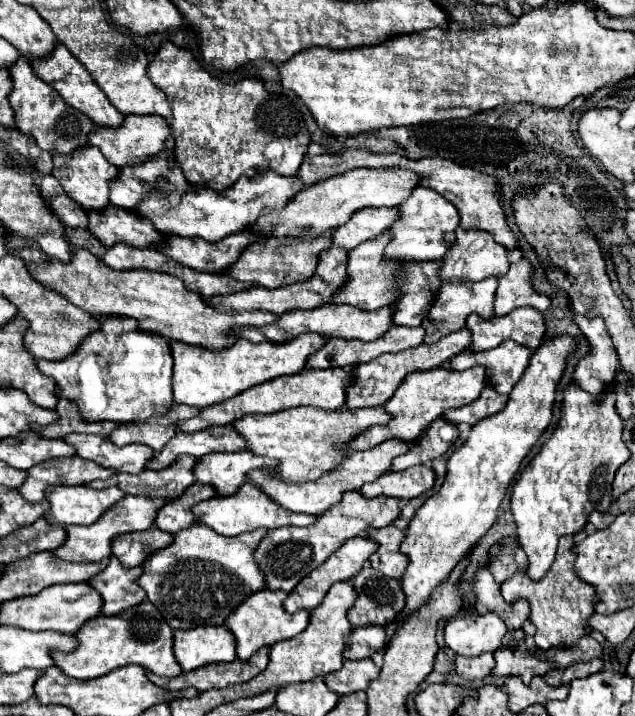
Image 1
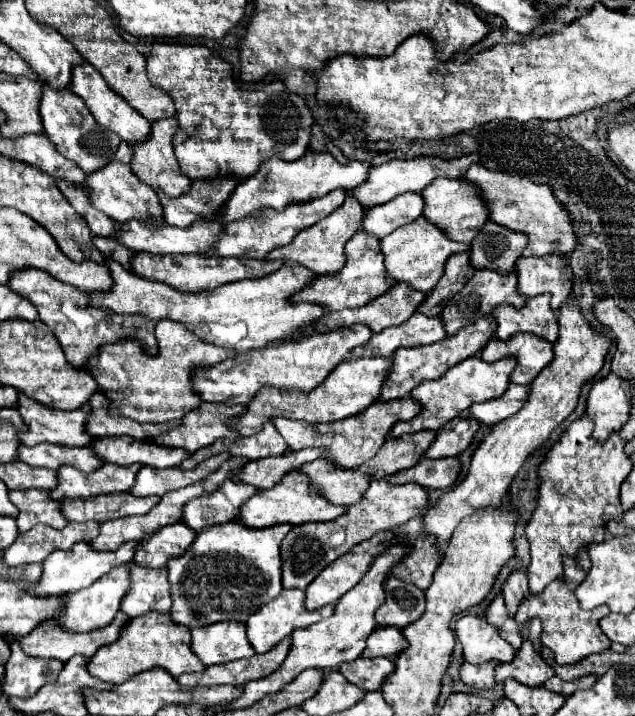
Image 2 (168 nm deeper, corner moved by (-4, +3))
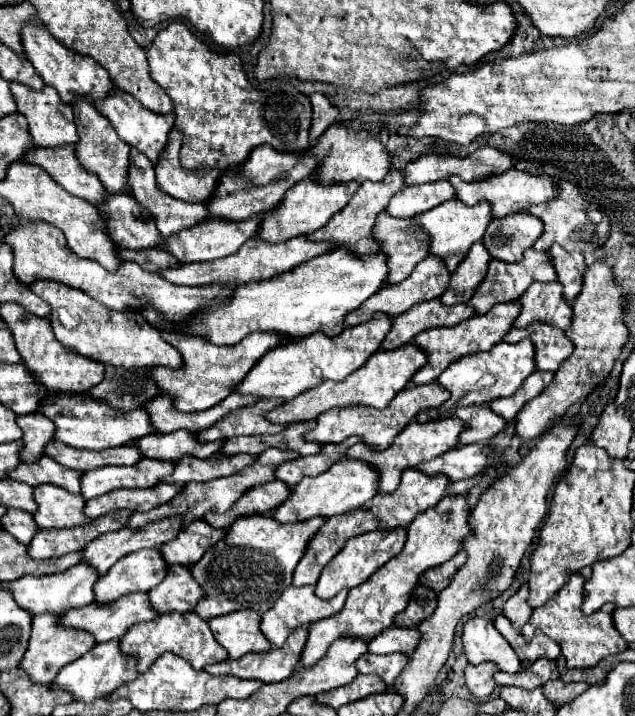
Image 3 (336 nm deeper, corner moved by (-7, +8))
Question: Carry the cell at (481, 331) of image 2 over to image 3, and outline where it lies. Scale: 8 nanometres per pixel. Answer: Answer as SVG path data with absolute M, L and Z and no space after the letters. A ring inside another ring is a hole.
M519 302L495 304L495 308L491 308L491 312L483 314L483 316L473 316L473 318L469 318L465 322L459 322L459 324L455 324L451 328L435 328L435 330L425 330L425 332L417 334L415 336L415 344L419 344L419 348L423 348L423 352L427 354L427 364L415 372L415 376L411 378L411 382L415 386L431 384L431 382L437 380L437 376L453 360L457 360L457 356L475 354L475 352L483 352L483 350L493 348L513 328L515 316L519 316Z

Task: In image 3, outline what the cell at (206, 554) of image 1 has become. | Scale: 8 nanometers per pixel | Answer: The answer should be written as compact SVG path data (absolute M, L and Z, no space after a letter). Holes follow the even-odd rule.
M253 514L253 516L241 516L237 518L225 532L225 538L221 538L217 544L213 544L199 562L195 562L189 570L191 576L197 580L197 584L205 590L205 596L195 606L195 614L203 620L209 620L213 616L229 614L235 610L255 610L257 614L267 612L271 604L279 598L279 592L291 584L295 564L299 562L299 556L303 556L303 548L307 540L319 530L323 524L323 518L311 518L299 524L275 524L271 516L267 514Z

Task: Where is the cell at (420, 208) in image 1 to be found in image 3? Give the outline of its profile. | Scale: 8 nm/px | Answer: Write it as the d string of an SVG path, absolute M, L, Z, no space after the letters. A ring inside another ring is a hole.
M515 168L503 172L503 174L495 174L495 176L487 176L485 180L475 180L475 182L463 182L457 176L449 176L447 178L451 182L451 186L455 188L455 200L463 202L465 206L475 206L479 202L489 202L491 204L491 214L493 218L503 218L507 214L515 214L521 212L523 208L531 206L531 204L543 204L547 200L551 200L555 196L553 186L557 182L557 178L547 178L547 176L531 176L525 172L519 172Z

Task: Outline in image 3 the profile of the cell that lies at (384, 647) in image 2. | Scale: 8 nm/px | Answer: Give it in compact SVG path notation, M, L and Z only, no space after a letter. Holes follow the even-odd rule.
M389 626L379 636L375 636L375 640L369 642L369 652L375 652L375 654L401 652L401 654L409 656L417 644L419 644L419 630L417 628Z

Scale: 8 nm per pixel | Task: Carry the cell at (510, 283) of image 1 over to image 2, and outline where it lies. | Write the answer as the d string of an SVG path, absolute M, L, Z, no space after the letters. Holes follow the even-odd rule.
M544 255L544 257L522 257L518 259L518 291L526 297L536 297L542 293L552 295L552 309L558 311L572 291L572 269L562 255Z

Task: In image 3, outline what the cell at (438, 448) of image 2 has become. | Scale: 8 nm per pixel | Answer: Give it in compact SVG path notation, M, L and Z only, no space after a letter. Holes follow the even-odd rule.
M487 406L459 408L457 416L465 420L465 428L459 434L459 444L475 444L475 442L489 440L491 436L495 436L505 428L505 420L495 412L491 412Z

